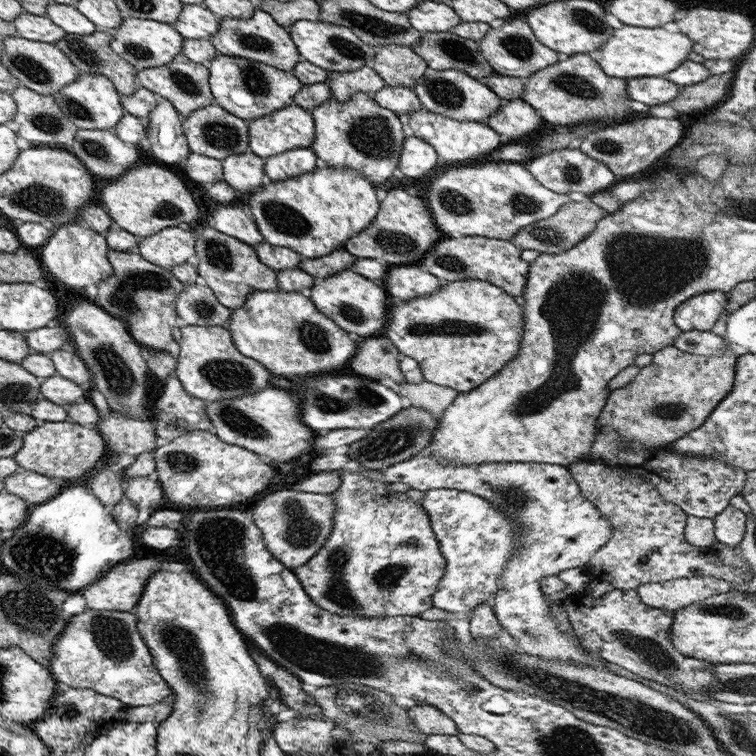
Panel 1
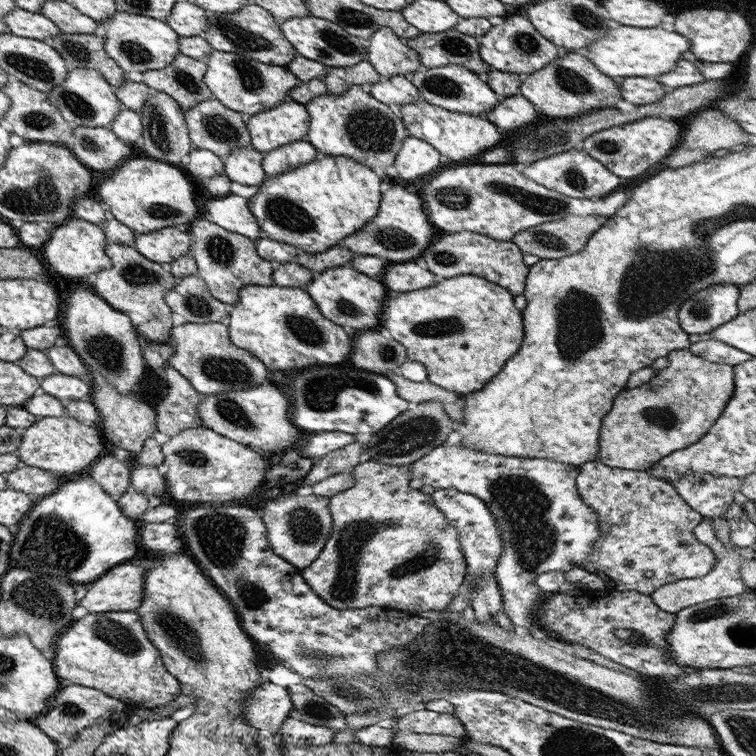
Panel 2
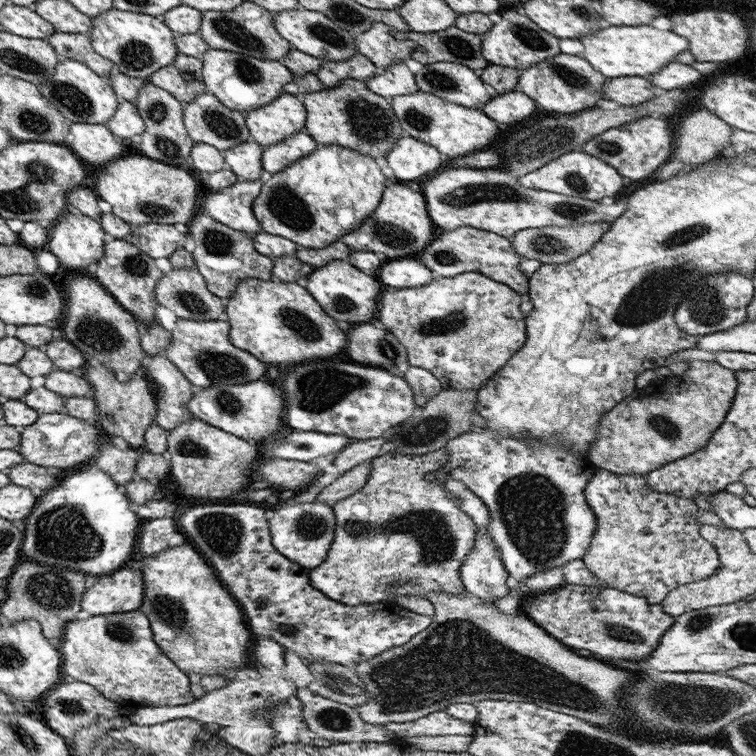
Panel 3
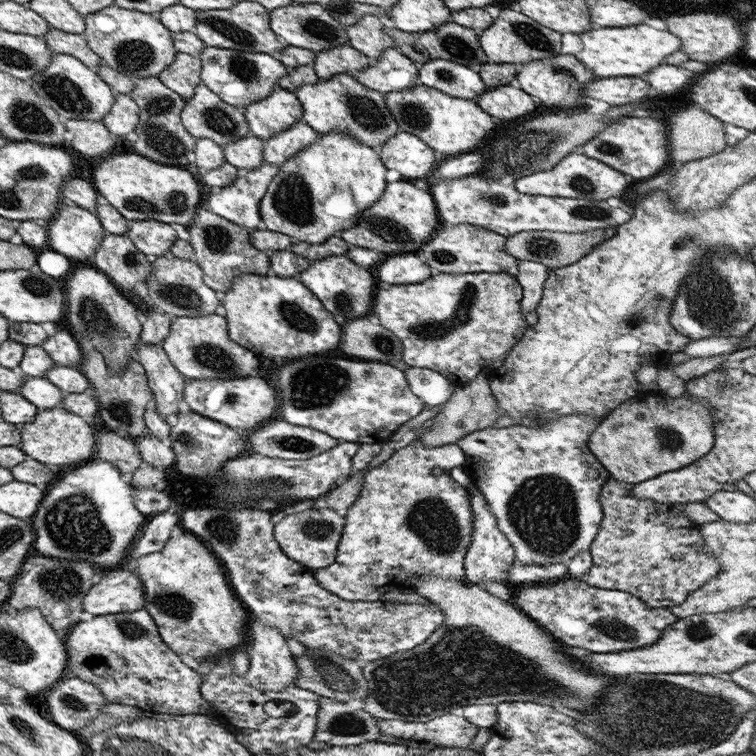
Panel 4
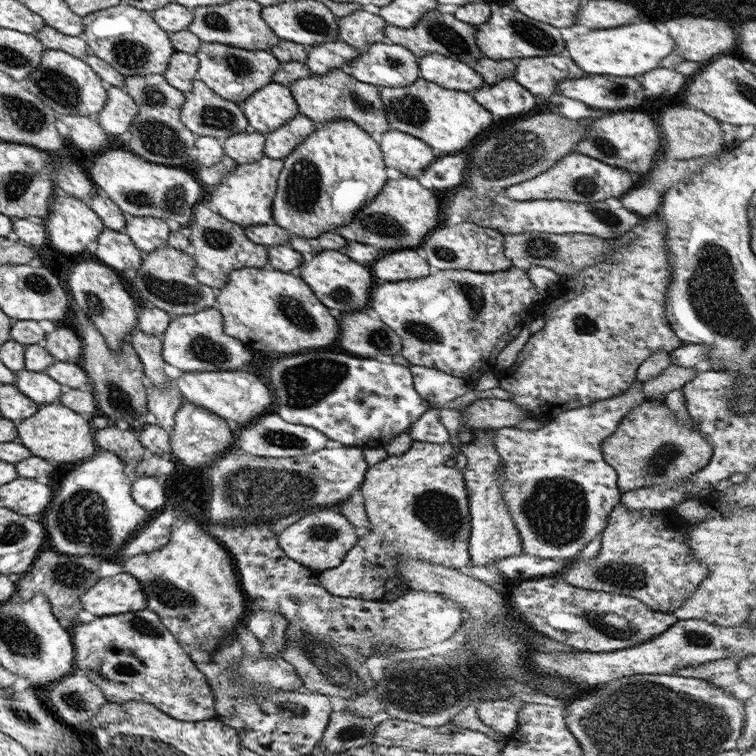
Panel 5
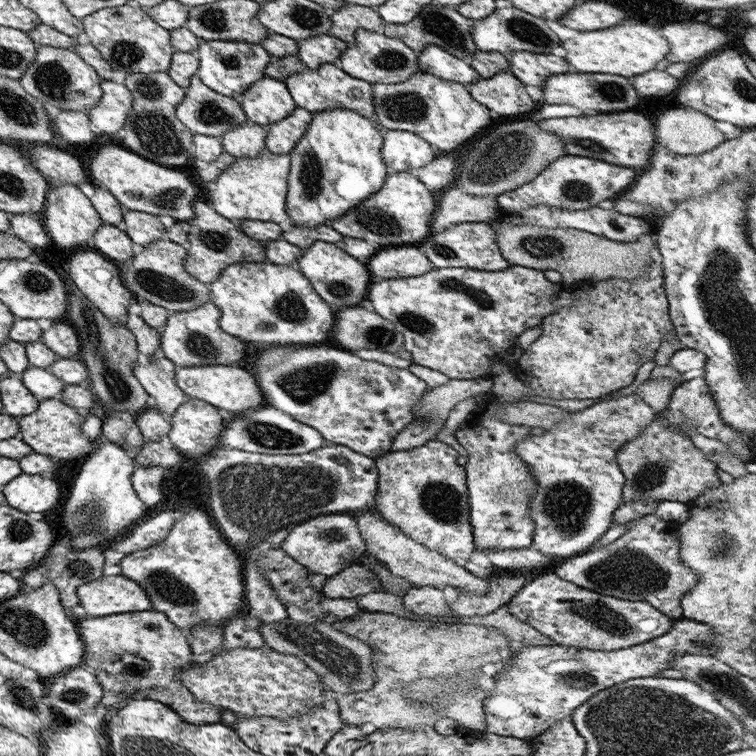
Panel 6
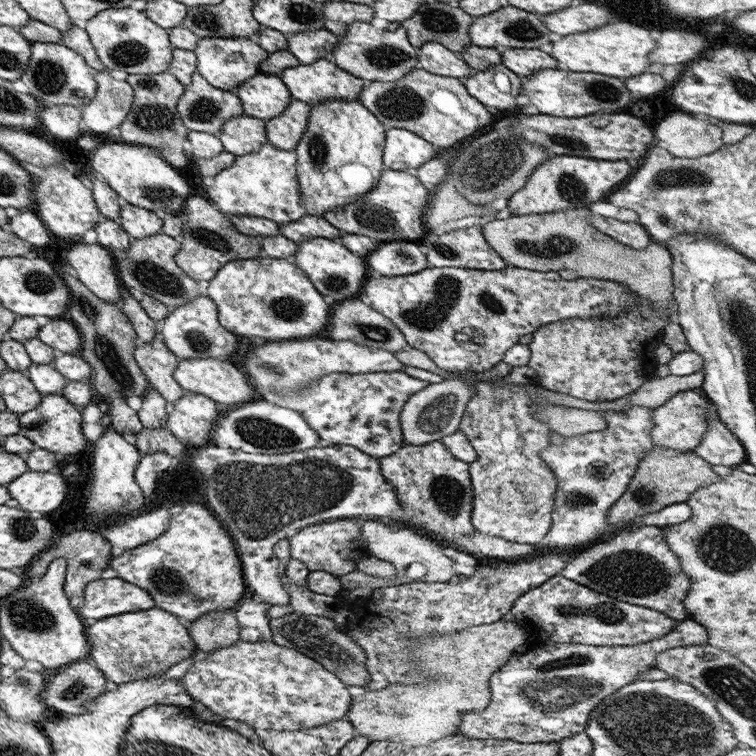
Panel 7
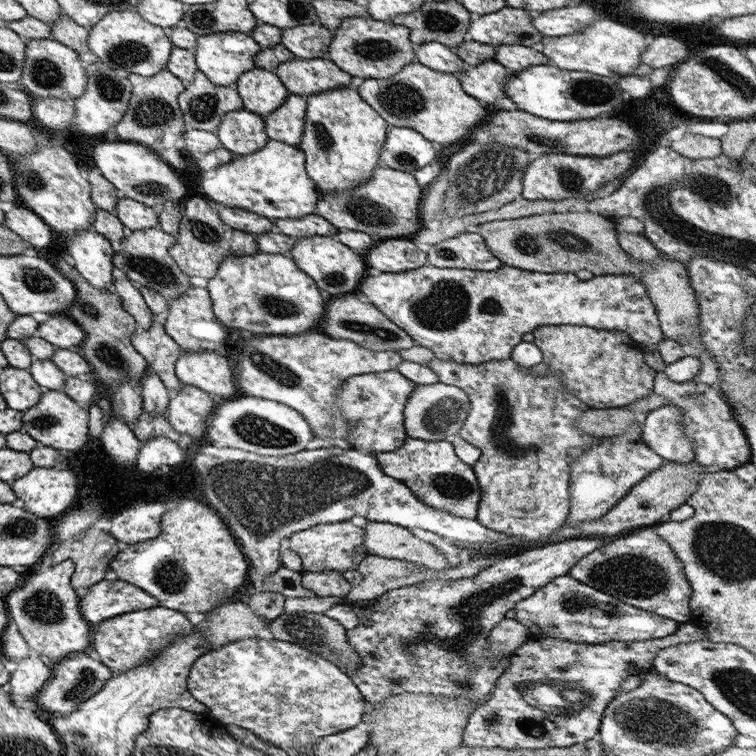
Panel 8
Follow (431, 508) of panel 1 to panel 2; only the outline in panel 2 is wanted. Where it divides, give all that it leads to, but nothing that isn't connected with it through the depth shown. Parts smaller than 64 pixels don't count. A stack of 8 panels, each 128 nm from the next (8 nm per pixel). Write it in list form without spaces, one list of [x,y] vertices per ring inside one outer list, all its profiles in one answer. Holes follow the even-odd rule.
[[[454,488],[437,489],[429,491],[433,499],[433,505],[445,515],[445,519],[457,529],[457,537],[461,543],[463,559],[465,559],[465,575],[463,582],[459,586],[457,596],[447,604],[447,609],[451,611],[462,611],[466,604],[471,600],[471,579],[481,577],[485,573],[493,573],[499,555],[501,554],[502,544],[499,538],[499,530],[495,526],[493,516],[489,514],[489,509],[482,500],[468,493],[458,492]]]

